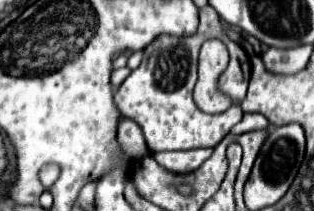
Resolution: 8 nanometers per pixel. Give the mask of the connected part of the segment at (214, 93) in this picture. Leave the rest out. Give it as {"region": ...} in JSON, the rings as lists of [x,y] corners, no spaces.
{"region":[[[210,39],[203,43],[199,55],[199,81],[195,85],[193,97],[195,103],[205,113],[216,114],[227,111],[231,101],[219,89],[219,77],[229,62],[229,53],[225,44],[218,39]]]}

